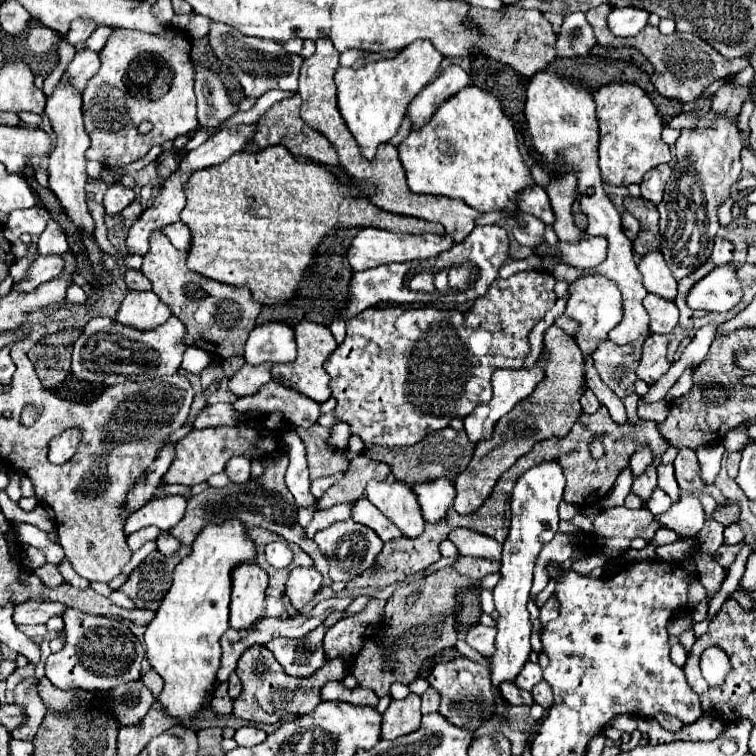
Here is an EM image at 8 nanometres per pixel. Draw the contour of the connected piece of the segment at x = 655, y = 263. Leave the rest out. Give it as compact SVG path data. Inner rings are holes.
M660 251L646 253L642 257L638 269L644 275L644 287L648 289L648 293L660 295L670 301L676 299L676 279L672 277Z

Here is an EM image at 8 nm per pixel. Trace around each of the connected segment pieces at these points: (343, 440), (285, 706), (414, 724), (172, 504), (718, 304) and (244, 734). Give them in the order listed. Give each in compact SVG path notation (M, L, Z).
M336 423L332 427L332 437L330 437L330 445L336 449L346 449L348 447L348 439L350 439L350 429L344 423Z
M252 645L246 649L236 667L236 675L242 679L242 693L238 699L234 699L234 715L252 723L278 723L290 715L304 715L310 713L322 699L320 689L328 681L342 681L348 675L348 663L342 657L326 659L326 665L322 665L312 677L288 677L284 669L280 669L274 655L264 645Z
M410 693L406 699L392 699L382 719L382 739L396 739L408 735L420 727L420 695Z
M180 495L154 499L128 517L126 531L130 535L130 533L134 533L142 527L148 527L148 525L156 525L158 529L168 531L182 519L184 511L186 511L186 499Z
M722 265L702 277L692 291L688 291L686 303L690 309L704 311L728 311L740 303L742 289L736 277L736 267Z
M240 727L234 735L236 743L242 747L254 747L258 743L262 743L266 739L266 731L258 729L258 727Z

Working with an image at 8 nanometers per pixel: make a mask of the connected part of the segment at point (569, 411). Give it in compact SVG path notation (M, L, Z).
M552 325L544 333L544 347L550 355L550 363L546 365L546 377L544 381L534 389L530 397L520 401L512 413L504 415L492 433L490 439L484 439L478 443L474 457L468 465L468 469L456 479L456 499L454 509L462 515L468 515L476 511L484 499L490 495L492 487L500 479L500 475L514 465L518 457L528 453L534 443L550 437L564 437L576 417L580 415L580 397L584 393L584 375L582 375L582 353L576 343L576 339L568 333L564 333L560 327Z

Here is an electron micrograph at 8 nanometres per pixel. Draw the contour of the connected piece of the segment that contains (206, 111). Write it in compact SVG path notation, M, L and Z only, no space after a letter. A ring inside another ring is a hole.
M194 65L196 97L198 97L198 121L202 127L218 127L224 119L236 113L236 105L226 95L220 77L206 67Z

